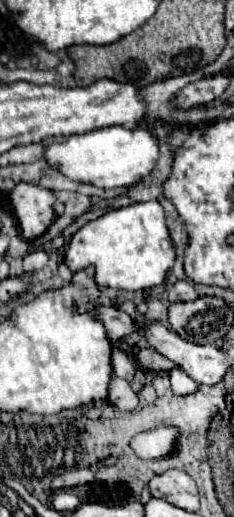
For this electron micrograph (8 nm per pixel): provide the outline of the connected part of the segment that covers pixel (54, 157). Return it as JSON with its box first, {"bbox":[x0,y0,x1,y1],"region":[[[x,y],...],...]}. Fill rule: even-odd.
{"bbox":[43,127,159,189],"region":[[[103,127],[83,135],[69,135],[61,141],[53,141],[45,145],[43,157],[53,169],[71,181],[91,183],[101,189],[129,187],[151,173],[159,157],[159,143],[153,133],[141,127],[137,127],[137,131],[123,127]]]}

